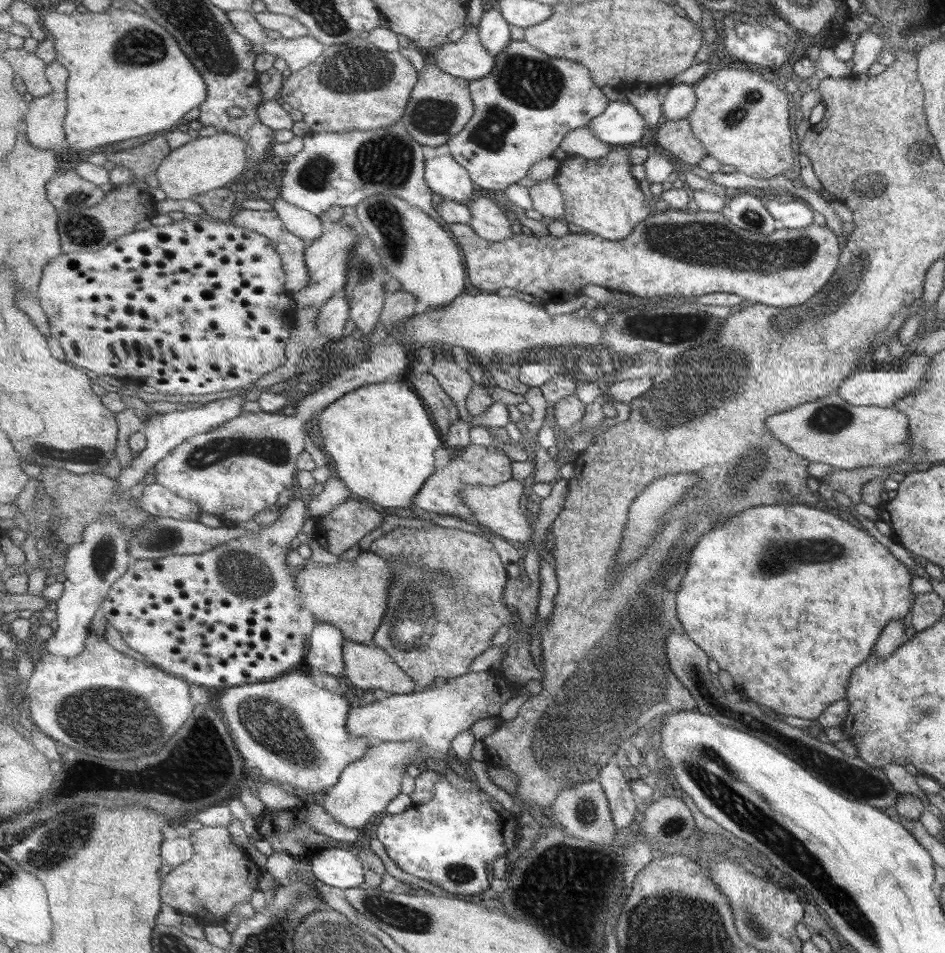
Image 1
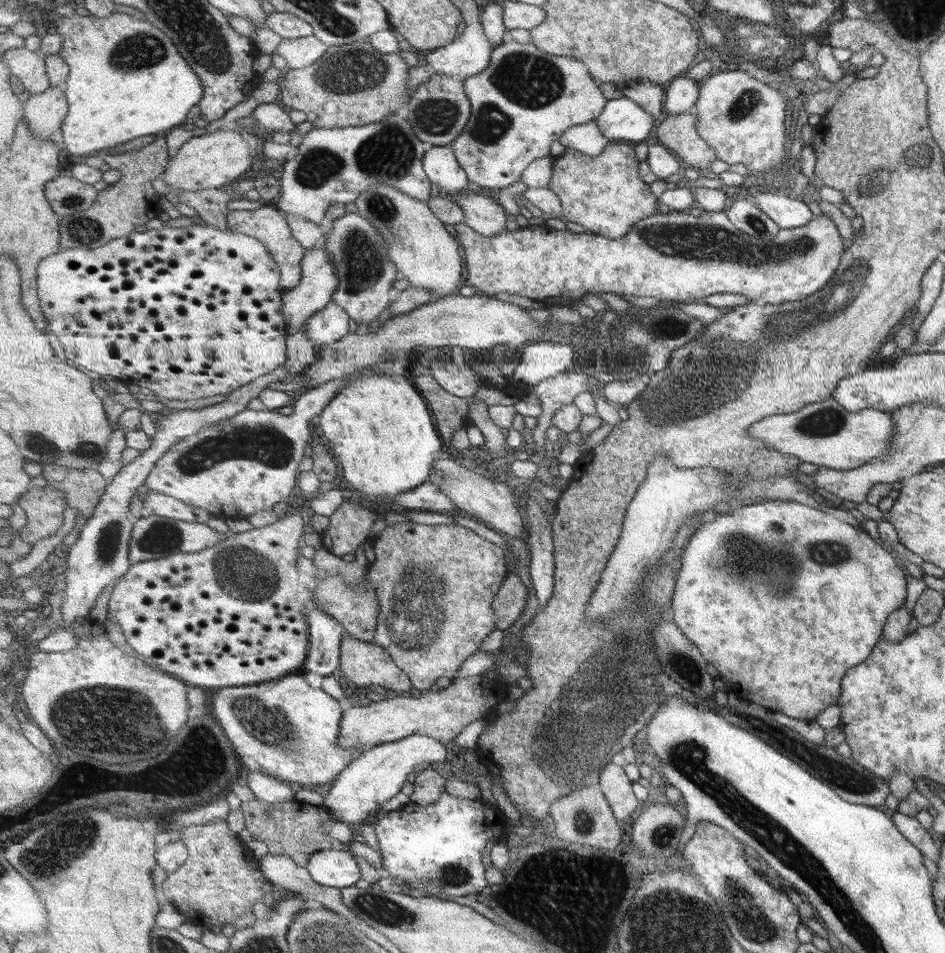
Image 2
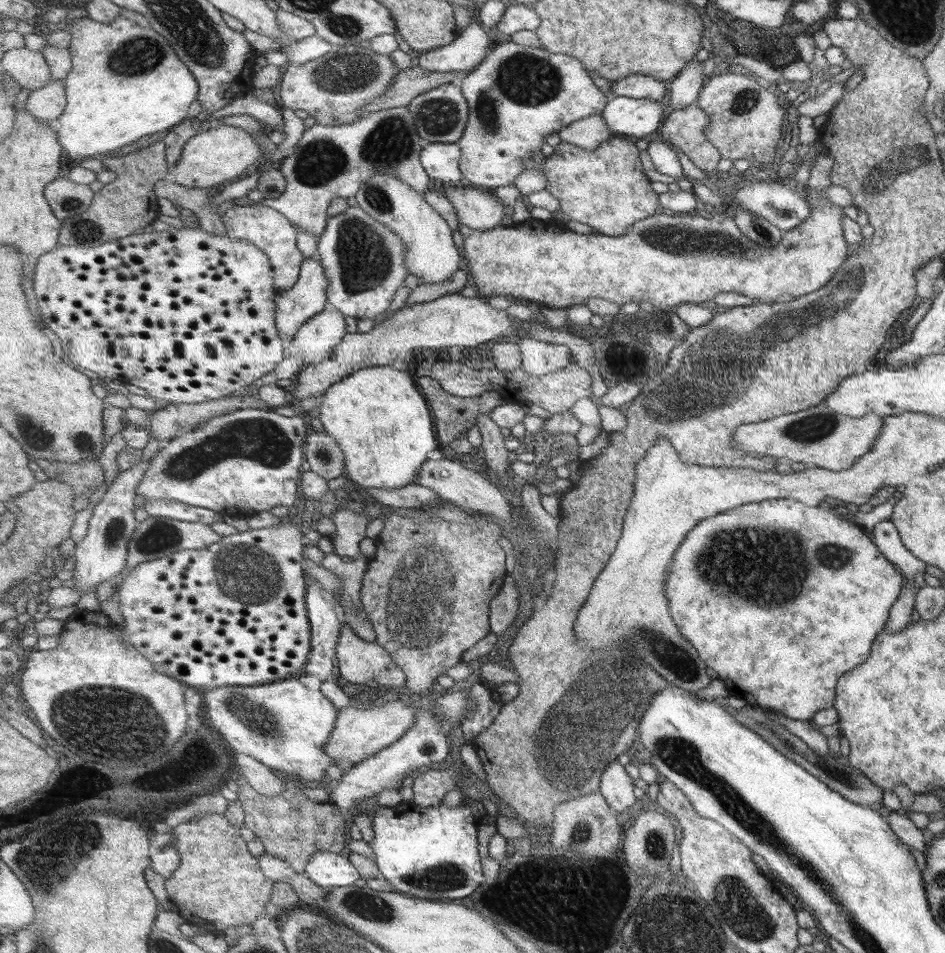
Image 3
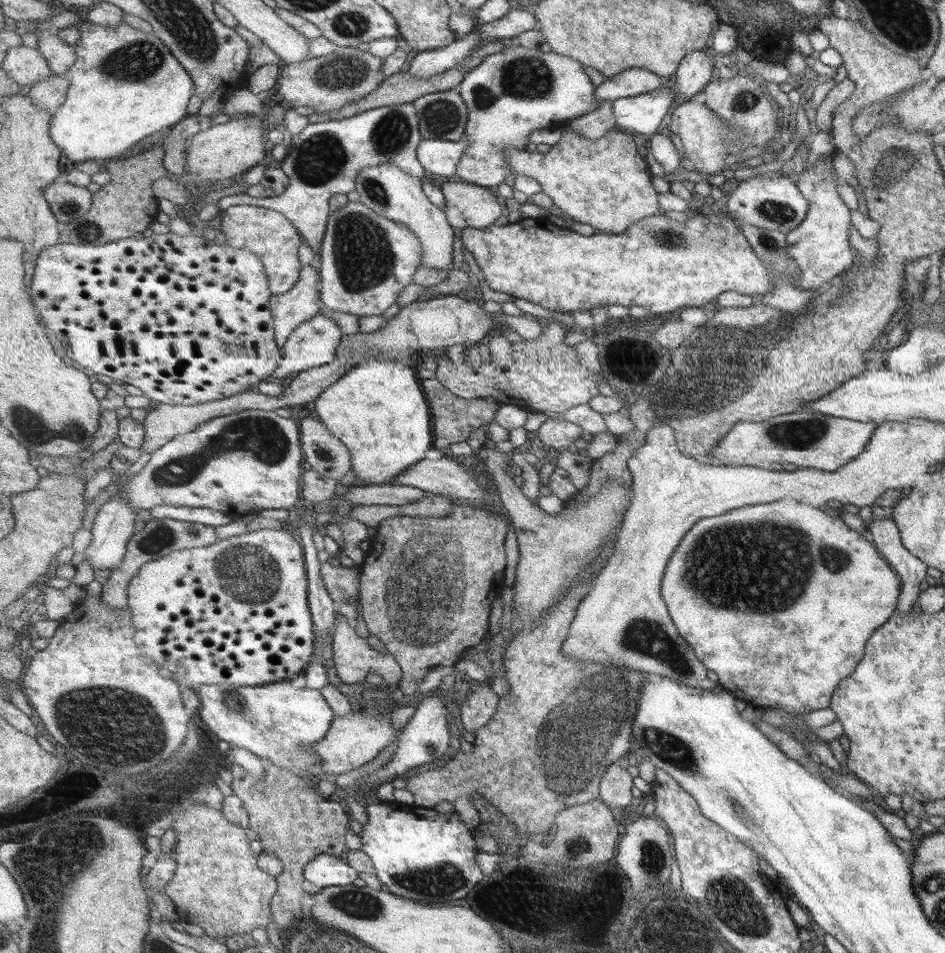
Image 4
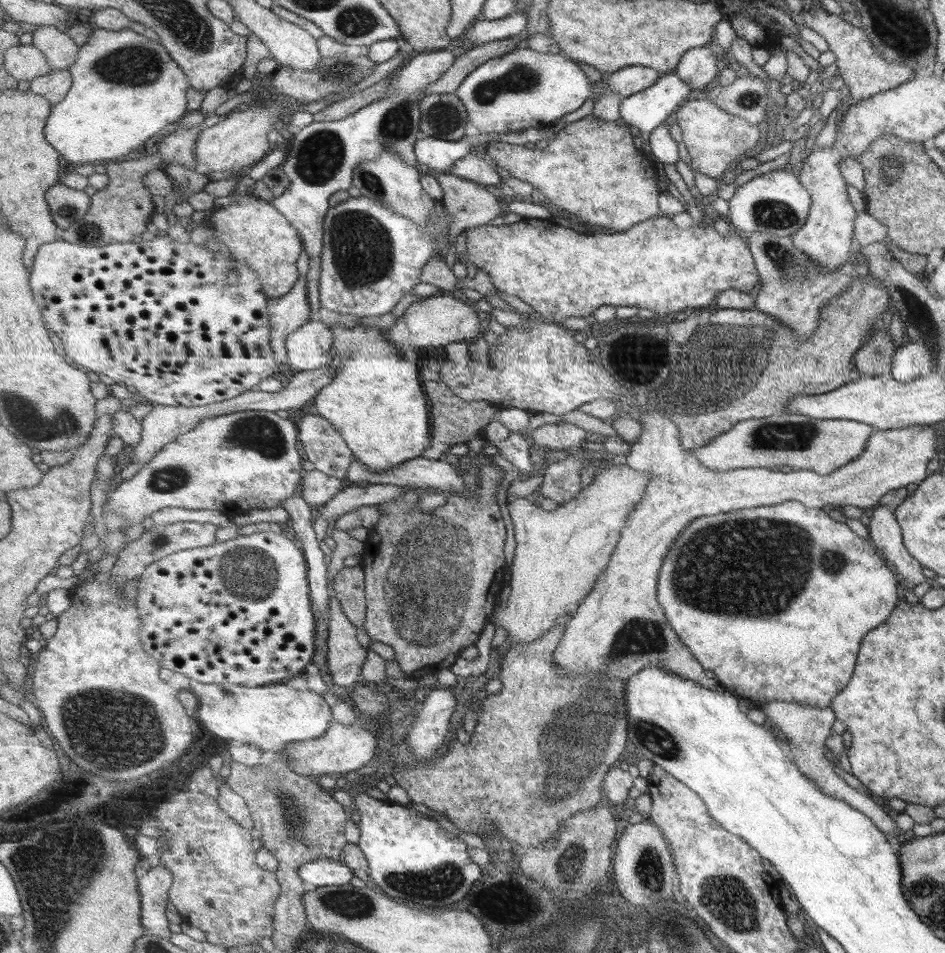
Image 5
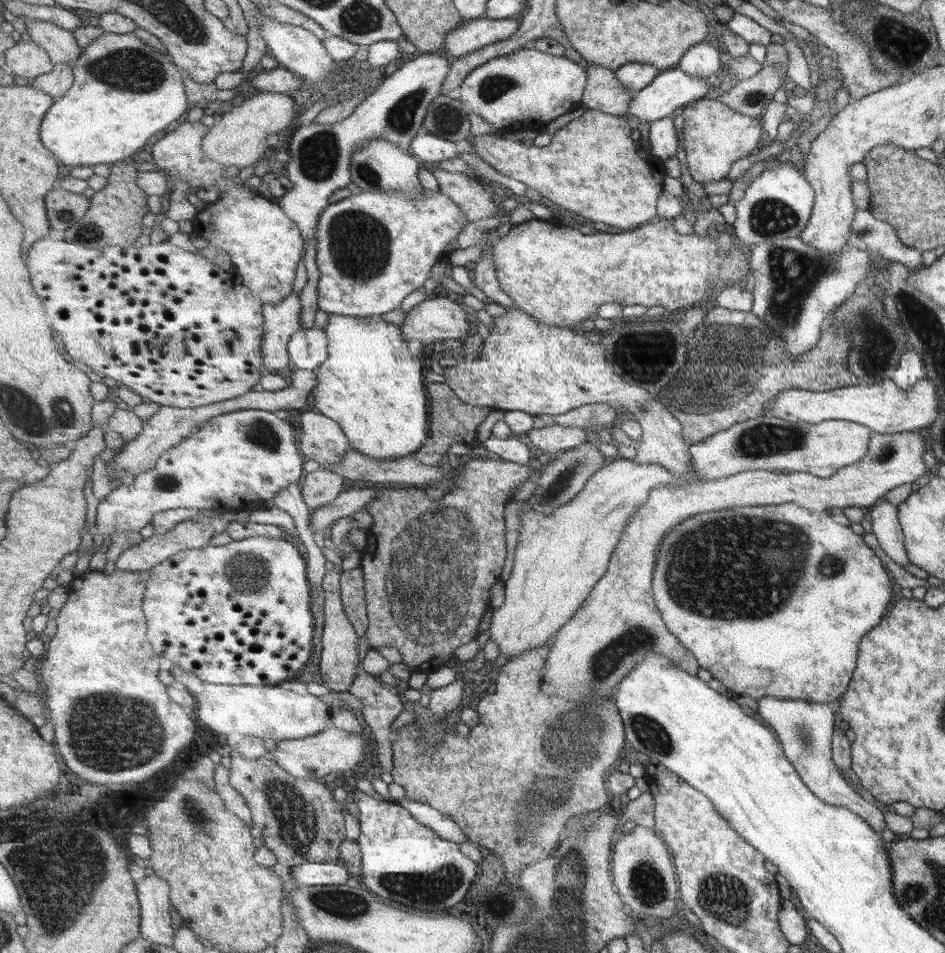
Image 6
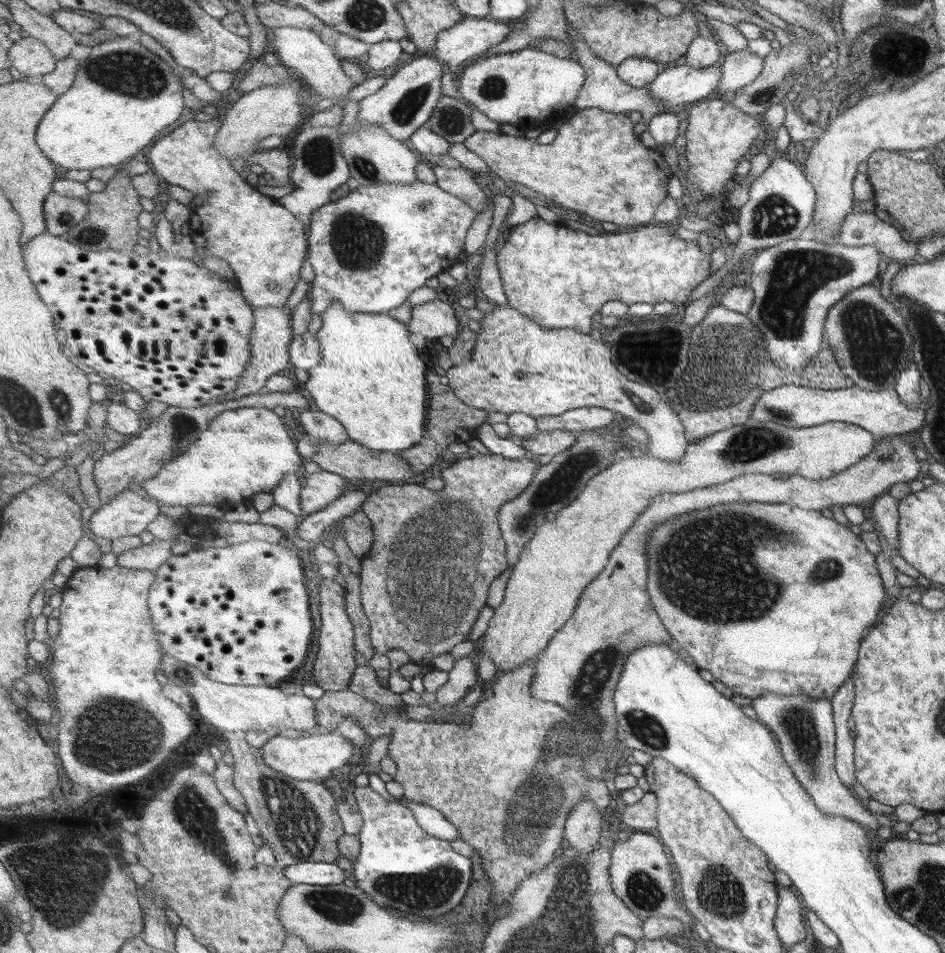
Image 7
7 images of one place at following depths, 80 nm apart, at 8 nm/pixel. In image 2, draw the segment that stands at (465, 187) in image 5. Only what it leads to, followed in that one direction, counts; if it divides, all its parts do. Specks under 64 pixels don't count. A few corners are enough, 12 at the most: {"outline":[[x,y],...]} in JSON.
{"outline":[[481,194],[453,196],[481,236],[512,226],[505,208]]}

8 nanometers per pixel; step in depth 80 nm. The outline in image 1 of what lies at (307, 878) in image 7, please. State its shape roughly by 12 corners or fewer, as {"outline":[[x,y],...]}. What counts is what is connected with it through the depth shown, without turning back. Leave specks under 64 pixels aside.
{"outline":[[351,846],[318,850],[313,874],[346,890],[366,882]]}

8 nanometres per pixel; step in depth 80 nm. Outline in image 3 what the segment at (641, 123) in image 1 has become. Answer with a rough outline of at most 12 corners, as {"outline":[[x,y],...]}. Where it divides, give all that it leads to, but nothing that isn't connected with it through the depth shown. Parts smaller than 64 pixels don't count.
{"outline":[[612,97],[603,114],[615,136],[656,133],[668,100]]}

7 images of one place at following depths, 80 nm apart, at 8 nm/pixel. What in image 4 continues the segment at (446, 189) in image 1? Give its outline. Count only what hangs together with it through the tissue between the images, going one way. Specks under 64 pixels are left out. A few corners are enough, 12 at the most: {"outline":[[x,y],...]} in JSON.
{"outline":[[424,138],[418,159],[427,171],[457,179],[470,148],[460,141]]}

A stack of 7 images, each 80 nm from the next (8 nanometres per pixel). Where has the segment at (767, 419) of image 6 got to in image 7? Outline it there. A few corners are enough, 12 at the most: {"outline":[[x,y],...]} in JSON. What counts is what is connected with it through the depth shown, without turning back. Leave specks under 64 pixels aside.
{"outline":[[750,418],[680,461],[598,474],[523,550],[482,642],[511,672],[546,650],[655,497],[746,474],[823,480],[859,425]]}

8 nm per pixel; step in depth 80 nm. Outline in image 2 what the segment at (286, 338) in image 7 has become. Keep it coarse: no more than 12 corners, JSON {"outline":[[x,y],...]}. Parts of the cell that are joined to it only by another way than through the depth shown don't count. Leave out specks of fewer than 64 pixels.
{"outline":[[325,244],[306,251],[303,280],[284,291],[286,332],[333,304],[339,275]]}

